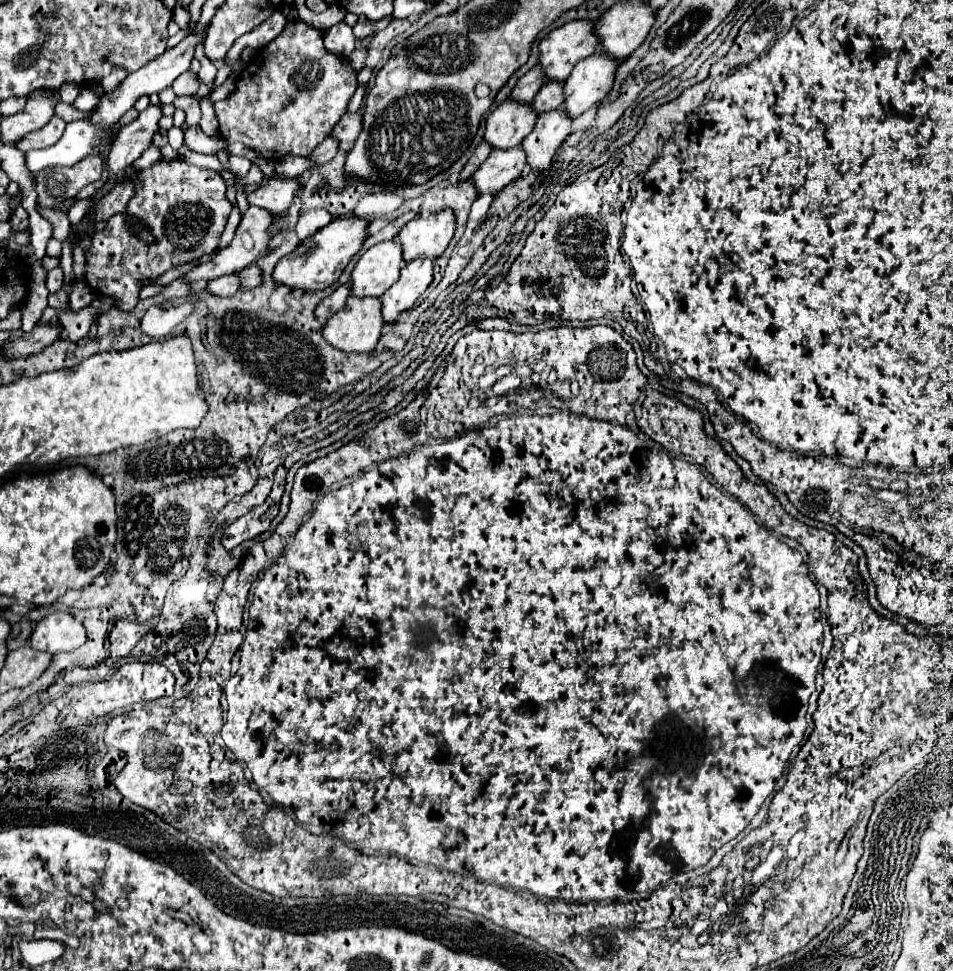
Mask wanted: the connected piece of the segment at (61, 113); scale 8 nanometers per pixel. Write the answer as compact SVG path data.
M59 102L57 108L55 108L55 114L57 114L59 118L63 118L65 122L73 122L73 120L83 120L83 118L87 118L89 112L79 112L75 106L65 104L65 102Z

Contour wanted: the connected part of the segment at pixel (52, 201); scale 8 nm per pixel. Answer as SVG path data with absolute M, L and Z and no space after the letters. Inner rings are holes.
M91 154L71 168L53 166L37 174L37 204L41 208L57 208L67 198L77 196L87 184L99 180L101 176L101 156Z

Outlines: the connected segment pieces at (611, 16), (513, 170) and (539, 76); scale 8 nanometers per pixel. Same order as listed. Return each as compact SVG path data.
M617 2L595 24L605 52L625 60L647 38L655 24L655 10L649 2Z
M521 146L511 150L493 150L489 158L475 170L471 180L479 194L499 194L503 186L521 176L527 166L527 154Z
M535 66L523 78L519 78L519 82L515 84L515 88L511 92L511 98L523 100L523 102L531 102L545 82L547 82L547 76L543 74L543 70L539 66Z

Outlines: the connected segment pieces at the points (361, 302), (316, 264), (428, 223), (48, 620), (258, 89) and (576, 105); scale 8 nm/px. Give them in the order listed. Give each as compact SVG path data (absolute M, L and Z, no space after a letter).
M351 294L345 308L335 312L325 324L325 340L343 352L371 352L385 326L379 306L379 298L355 298Z
M355 214L329 222L325 228L315 232L311 238L303 240L289 256L283 256L279 260L279 264L275 266L273 278L279 284L303 288L309 292L311 290L323 290L323 288L331 286L333 282L337 282L341 272L345 270L351 256L355 256L359 252L359 248L363 246L365 238L369 236L367 226L369 226L369 222L355 216Z
M451 210L435 212L427 218L413 218L399 232L399 242L403 246L405 262L411 262L417 256L441 256L449 246L455 234L455 214Z
M69 612L47 614L31 634L31 646L35 650L45 650L51 654L69 652L85 644L85 626Z
M301 20L289 22L285 30L263 46L255 60L251 60L237 80L237 90L221 102L215 102L215 114L219 120L219 134L225 140L241 142L255 150L269 162L279 162L283 156L311 156L311 152L331 134L339 118L347 114L349 100L357 88L357 74L347 58L331 54L323 46L323 34Z
M595 52L581 60L565 80L565 112L571 118L605 102L611 94L619 62L611 62L607 54Z

